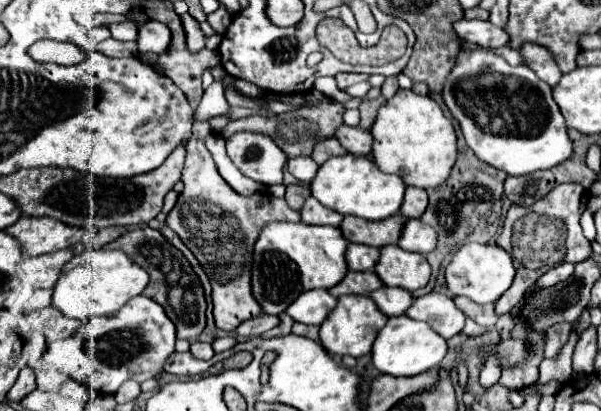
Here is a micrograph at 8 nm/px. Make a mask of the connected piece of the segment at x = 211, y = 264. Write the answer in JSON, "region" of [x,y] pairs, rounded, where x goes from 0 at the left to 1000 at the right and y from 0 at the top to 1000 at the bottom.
{"region":[[[323,285],[319,314],[323,333],[316,338],[316,348],[309,348],[309,397],[303,411],[306,465],[300,470],[290,509],[280,518],[276,547],[303,577],[303,586],[319,606],[319,616],[336,640],[353,689],[359,796],[376,810],[386,810],[403,781],[436,762],[436,747],[429,747],[429,732],[416,708],[416,650],[419,650],[423,591],[439,543],[499,538],[499,518],[483,509],[473,484],[453,479],[449,470],[419,479],[396,474],[363,426],[356,387],[349,367],[339,358],[336,338],[353,319],[349,294],[326,294]]]}

